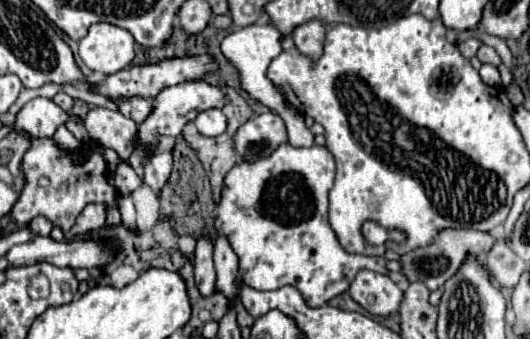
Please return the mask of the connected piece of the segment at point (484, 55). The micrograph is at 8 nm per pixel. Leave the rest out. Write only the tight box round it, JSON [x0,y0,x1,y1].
[476,45,502,67]

